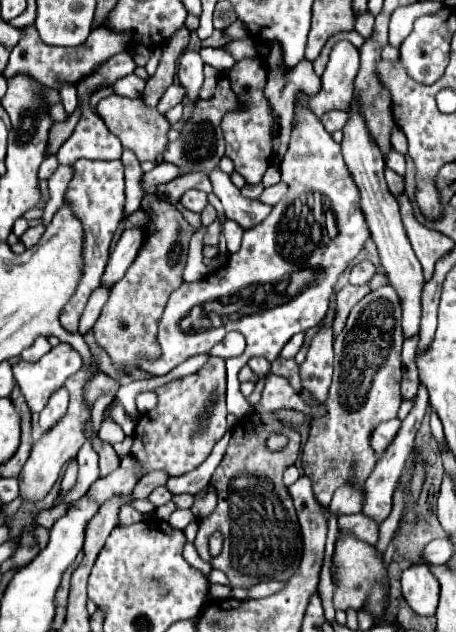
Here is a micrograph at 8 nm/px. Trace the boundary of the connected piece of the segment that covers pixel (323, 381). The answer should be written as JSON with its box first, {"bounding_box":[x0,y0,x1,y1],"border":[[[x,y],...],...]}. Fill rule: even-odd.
{"bounding_box":[300,294,334,400],"border":[[[334,294],[330,298],[330,310],[326,314],[326,326],[322,332],[318,332],[310,344],[310,350],[306,354],[306,360],[300,366],[300,378],[302,388],[312,392],[316,400],[326,398],[330,380],[332,380],[332,332],[330,322],[334,318]]]}

